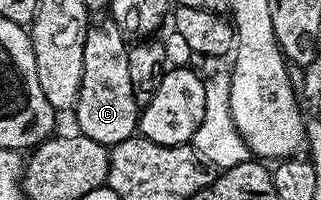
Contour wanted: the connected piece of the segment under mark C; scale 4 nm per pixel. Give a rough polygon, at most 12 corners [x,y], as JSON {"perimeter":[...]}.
{"perimeter":[[110,19],[82,51],[79,136],[137,136],[130,45]]}

